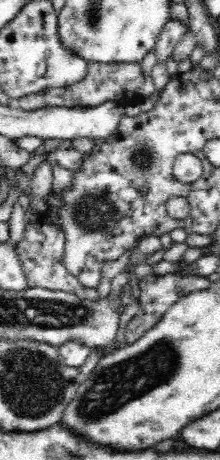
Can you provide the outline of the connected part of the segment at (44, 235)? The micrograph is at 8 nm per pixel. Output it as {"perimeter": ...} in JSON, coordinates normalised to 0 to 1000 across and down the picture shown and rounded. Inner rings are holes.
{"perimeter":[[[214,480],[118,491],[109,517],[73,533],[73,546],[123,624],[318,635],[377,652],[441,652],[468,637],[468,628],[386,626],[386,620],[373,620],[341,600],[300,587],[286,565],[291,530],[295,511],[277,509],[277,502],[259,502],[259,493],[241,493]]]}

